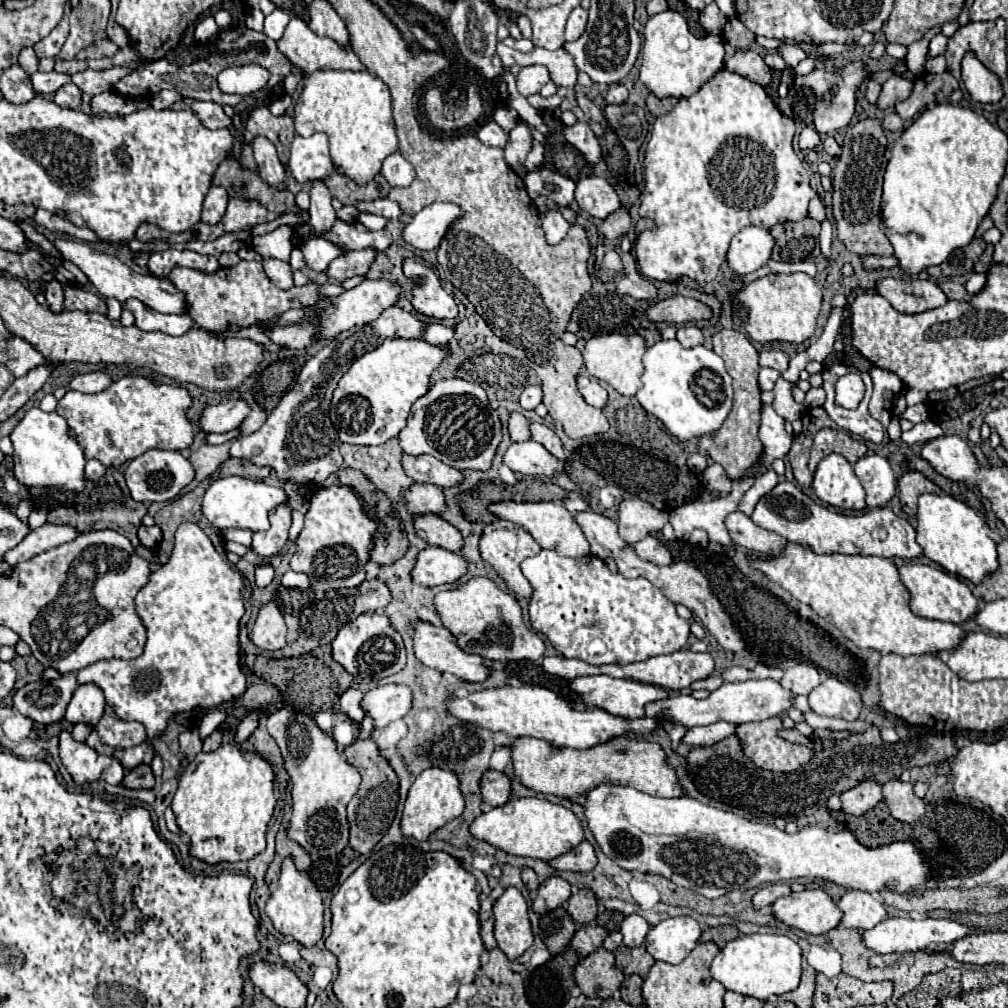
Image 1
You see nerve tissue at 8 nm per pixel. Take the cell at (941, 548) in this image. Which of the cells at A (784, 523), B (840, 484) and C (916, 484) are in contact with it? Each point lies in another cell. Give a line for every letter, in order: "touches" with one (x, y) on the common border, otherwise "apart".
A: touches (917, 541)
B: apart
C: touches (921, 495)

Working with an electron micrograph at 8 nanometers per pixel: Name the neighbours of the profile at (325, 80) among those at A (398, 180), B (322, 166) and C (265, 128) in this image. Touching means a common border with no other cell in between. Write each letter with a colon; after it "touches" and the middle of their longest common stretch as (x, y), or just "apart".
A: touches (385, 158)
B: touches (327, 142)
C: touches (294, 122)

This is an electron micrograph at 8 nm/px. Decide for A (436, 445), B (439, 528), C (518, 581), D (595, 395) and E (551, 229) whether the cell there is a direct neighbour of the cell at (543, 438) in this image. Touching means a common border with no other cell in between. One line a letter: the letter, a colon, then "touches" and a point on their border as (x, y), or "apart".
A: apart
B: apart
C: apart
D: apart
E: apart

